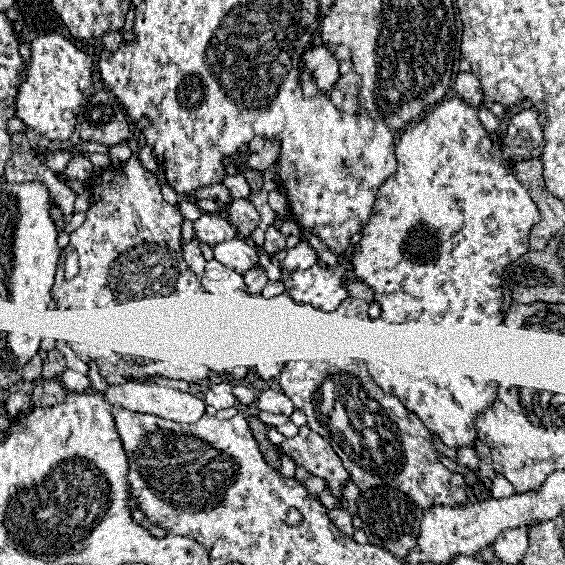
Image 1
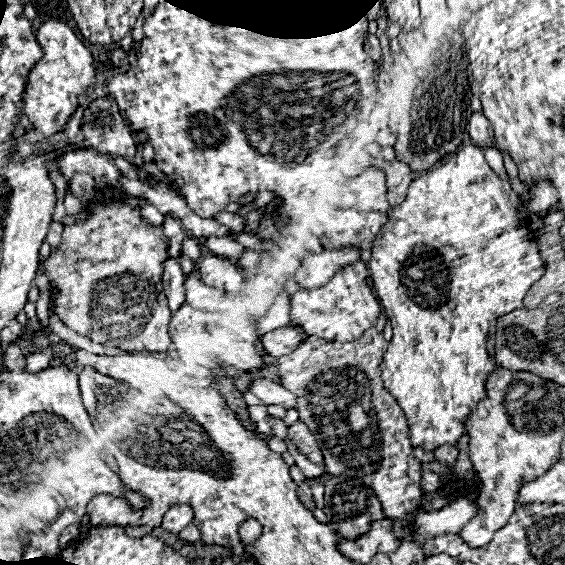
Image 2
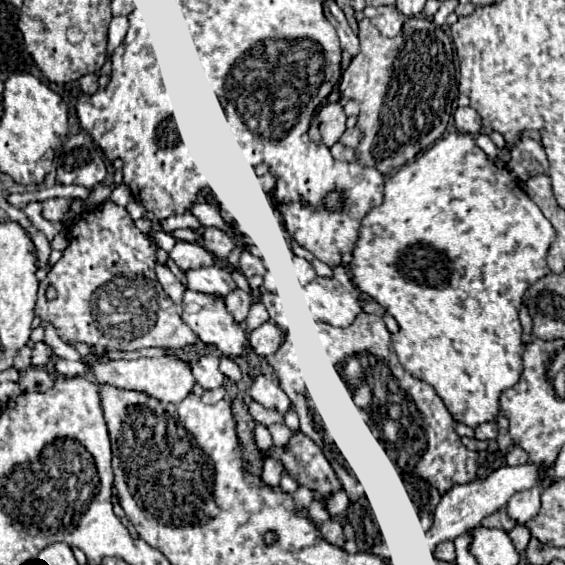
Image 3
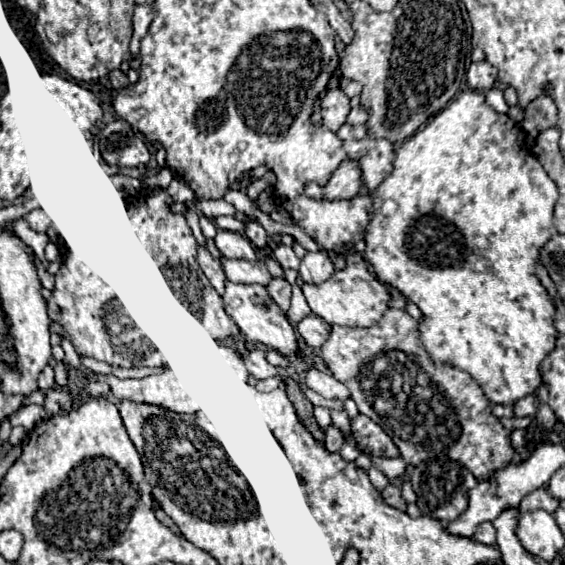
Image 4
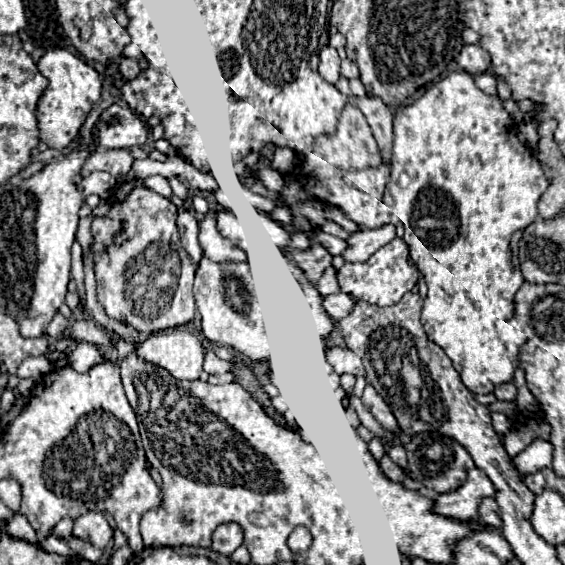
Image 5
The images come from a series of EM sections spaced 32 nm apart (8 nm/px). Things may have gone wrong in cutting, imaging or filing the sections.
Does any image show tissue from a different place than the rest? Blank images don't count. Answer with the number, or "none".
none

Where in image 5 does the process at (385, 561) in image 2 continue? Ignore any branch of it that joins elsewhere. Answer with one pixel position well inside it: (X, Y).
(490, 514)

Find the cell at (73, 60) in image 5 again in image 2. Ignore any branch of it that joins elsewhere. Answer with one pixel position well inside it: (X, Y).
(68, 66)

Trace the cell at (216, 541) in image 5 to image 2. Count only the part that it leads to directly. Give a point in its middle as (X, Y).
(179, 517)

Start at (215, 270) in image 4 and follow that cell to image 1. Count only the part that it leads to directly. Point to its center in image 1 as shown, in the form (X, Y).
(194, 256)

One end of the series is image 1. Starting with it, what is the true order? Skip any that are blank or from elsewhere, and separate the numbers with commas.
1, 3, 4, 2, 5

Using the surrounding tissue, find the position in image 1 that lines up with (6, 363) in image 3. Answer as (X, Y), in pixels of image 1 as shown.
(16, 371)

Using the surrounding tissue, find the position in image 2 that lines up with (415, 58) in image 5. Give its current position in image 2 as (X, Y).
(441, 130)

